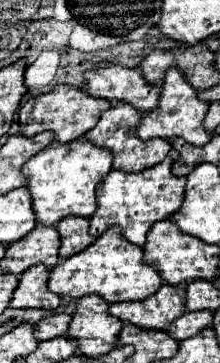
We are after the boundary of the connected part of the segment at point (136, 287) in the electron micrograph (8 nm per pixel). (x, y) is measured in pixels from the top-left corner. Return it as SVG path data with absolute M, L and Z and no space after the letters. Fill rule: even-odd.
M113 227L109 229L105 235L97 237L97 241L93 245L89 245L85 251L69 257L69 259L63 259L59 265L53 267L51 275L49 275L49 289L59 293L59 295L69 295L73 299L81 299L89 293L95 293L99 297L103 297L107 303L119 303L119 301L133 301L133 299L145 299L149 295L153 295L159 287L163 285L163 279L161 275L157 273L157 269L153 265L149 265L143 257L143 249L129 243L123 235L121 235L121 229Z

